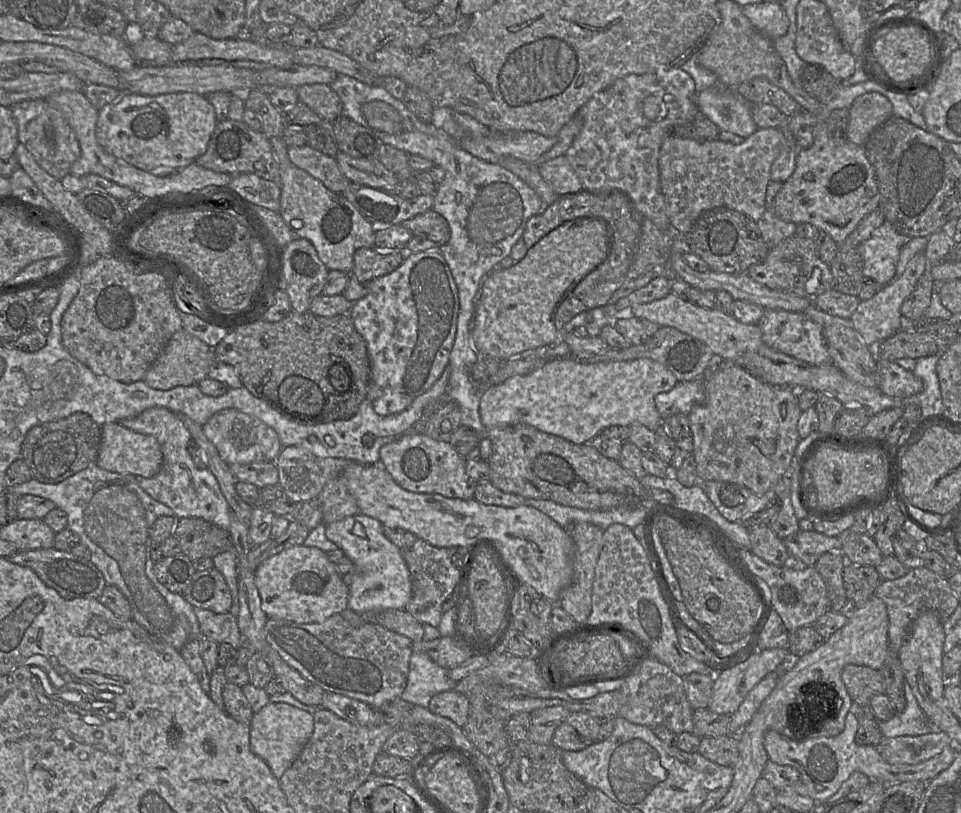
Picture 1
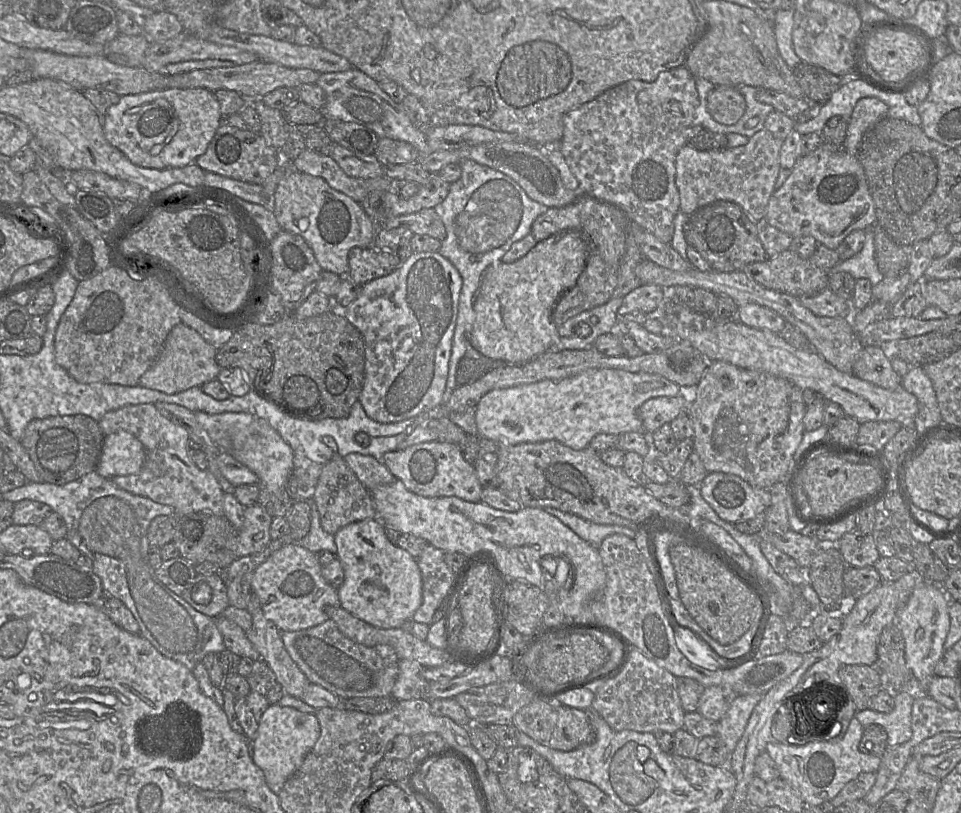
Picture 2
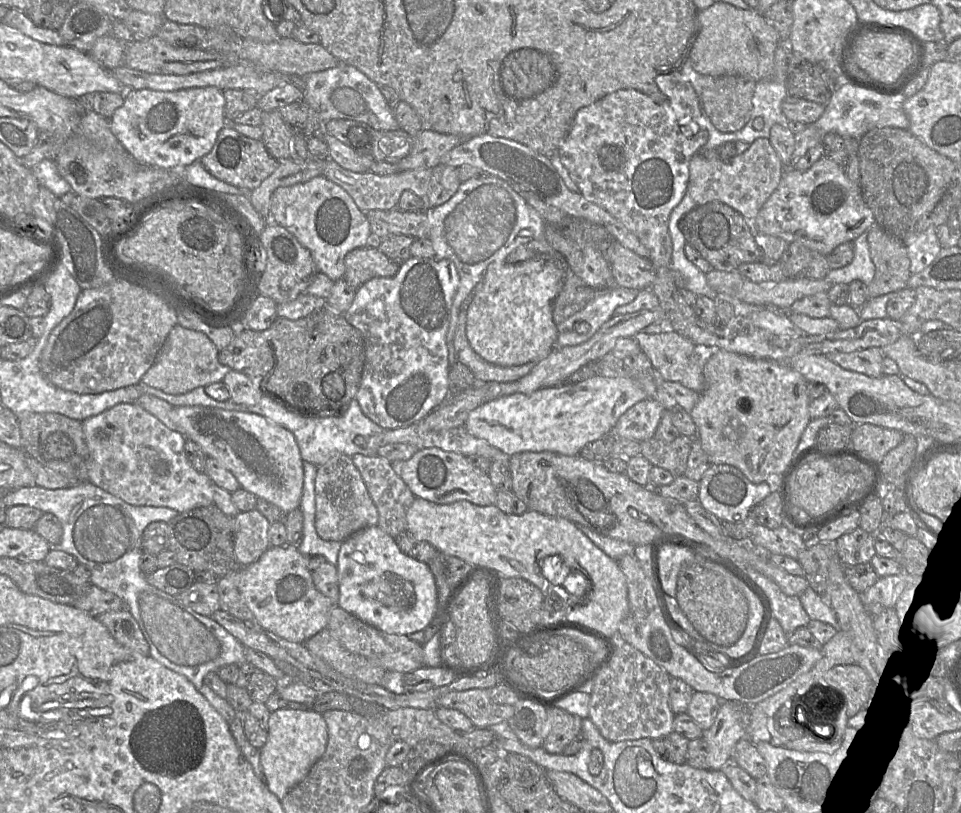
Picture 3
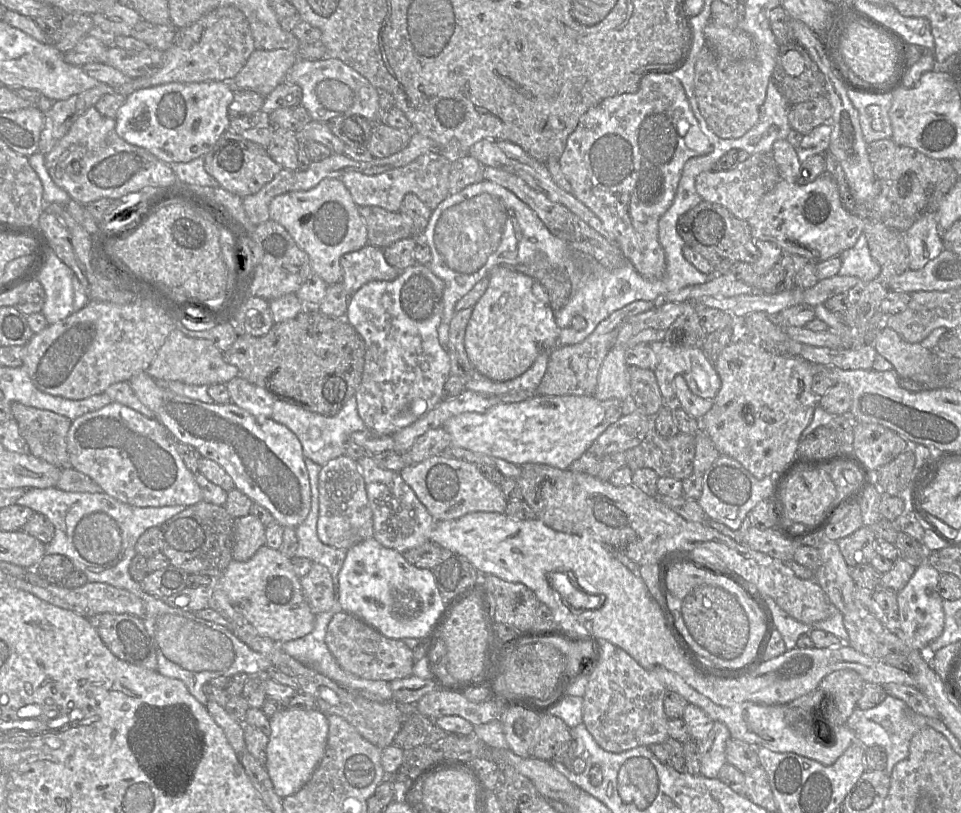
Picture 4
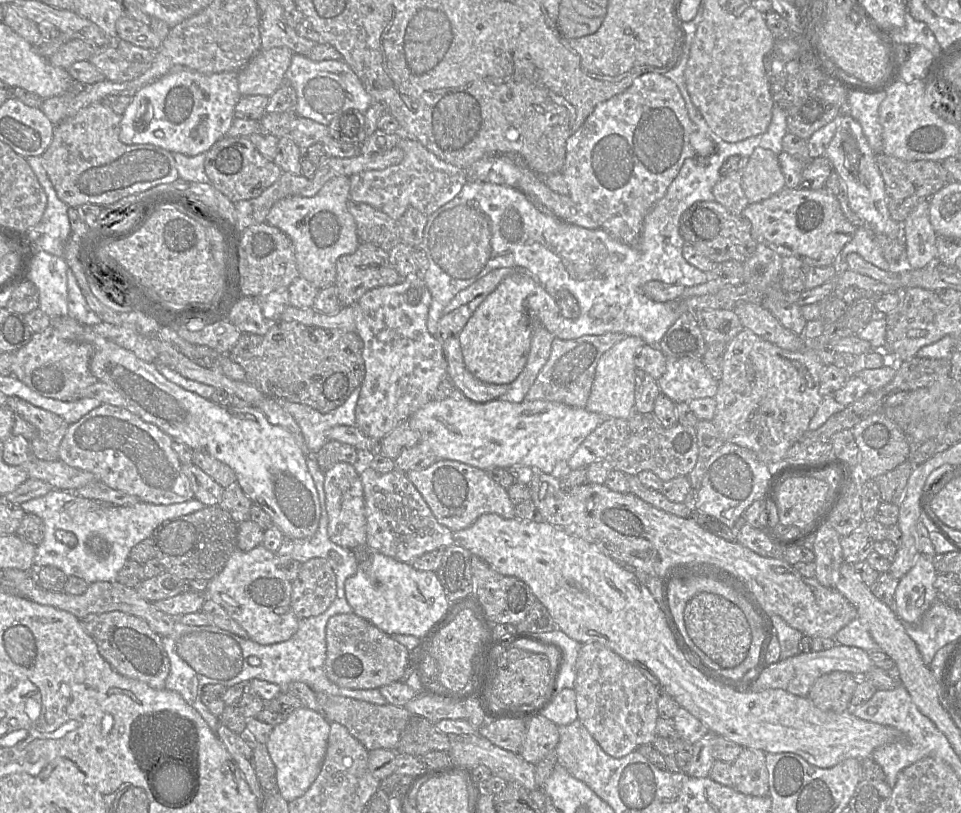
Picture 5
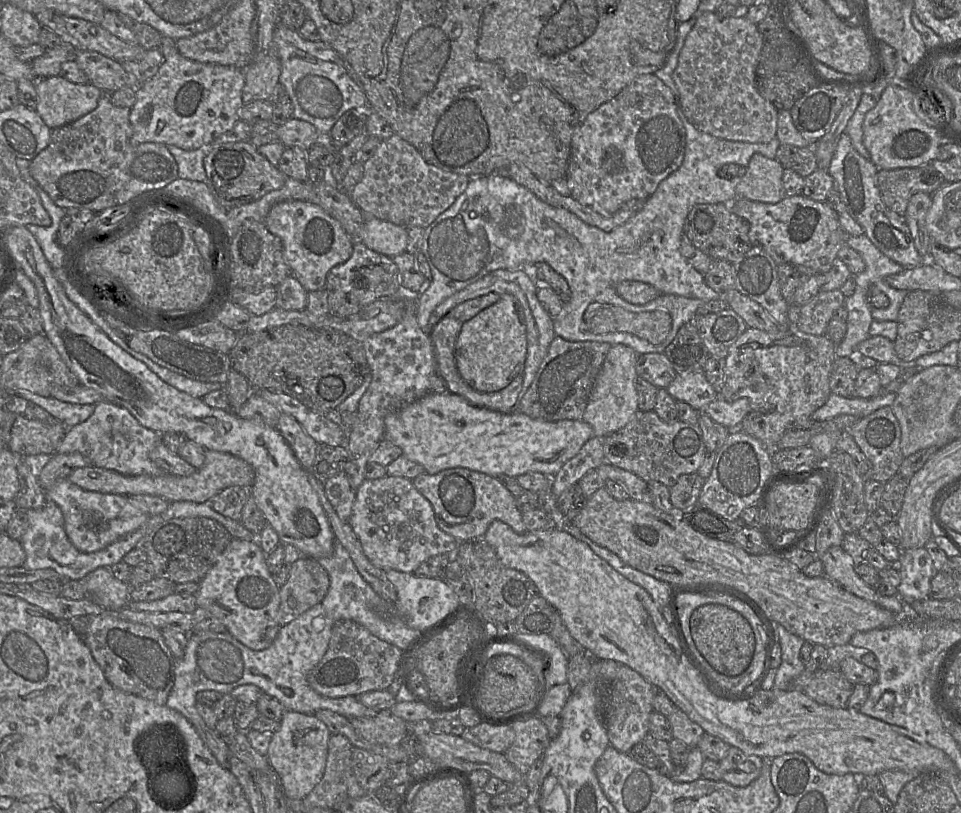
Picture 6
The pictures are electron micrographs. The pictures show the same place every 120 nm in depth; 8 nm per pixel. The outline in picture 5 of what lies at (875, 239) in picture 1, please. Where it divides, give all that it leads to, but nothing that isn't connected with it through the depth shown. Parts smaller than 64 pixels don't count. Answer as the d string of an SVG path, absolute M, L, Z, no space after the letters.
M867 225L857 227L853 239L843 247L832 264L837 274L849 270L846 258L850 253L859 254L866 261L884 271L890 270L890 263L884 258L880 246L874 239L873 231Z

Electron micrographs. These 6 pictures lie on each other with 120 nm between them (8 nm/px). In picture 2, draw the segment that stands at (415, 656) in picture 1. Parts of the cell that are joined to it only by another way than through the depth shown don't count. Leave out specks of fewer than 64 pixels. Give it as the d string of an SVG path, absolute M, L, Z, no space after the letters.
M401 660L392 697L397 701L427 699L429 682L423 677L423 670L424 667L415 660Z

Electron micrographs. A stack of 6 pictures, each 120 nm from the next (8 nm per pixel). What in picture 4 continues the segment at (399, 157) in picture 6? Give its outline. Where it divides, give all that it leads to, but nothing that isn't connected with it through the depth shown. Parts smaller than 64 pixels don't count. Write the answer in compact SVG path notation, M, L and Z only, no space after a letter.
M430 151L420 155L409 164L375 175L365 175L359 172L347 172L341 181L349 190L357 206L381 207L390 212L398 212L404 196L415 194L432 211L449 194L449 174L452 162L439 151Z

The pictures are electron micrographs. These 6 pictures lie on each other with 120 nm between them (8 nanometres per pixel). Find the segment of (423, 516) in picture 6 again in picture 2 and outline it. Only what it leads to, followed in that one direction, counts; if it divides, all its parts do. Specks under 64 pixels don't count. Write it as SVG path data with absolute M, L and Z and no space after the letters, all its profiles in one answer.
M350 453L343 458L358 480L369 491L377 486L390 484L397 479L383 462L372 456Z

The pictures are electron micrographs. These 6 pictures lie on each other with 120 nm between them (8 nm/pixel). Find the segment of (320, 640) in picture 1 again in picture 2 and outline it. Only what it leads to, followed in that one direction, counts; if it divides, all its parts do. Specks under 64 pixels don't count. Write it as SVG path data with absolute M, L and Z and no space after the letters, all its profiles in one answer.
M331 618L304 630L281 632L281 639L310 683L320 685L341 699L391 696L401 661L392 647L359 644L342 634Z

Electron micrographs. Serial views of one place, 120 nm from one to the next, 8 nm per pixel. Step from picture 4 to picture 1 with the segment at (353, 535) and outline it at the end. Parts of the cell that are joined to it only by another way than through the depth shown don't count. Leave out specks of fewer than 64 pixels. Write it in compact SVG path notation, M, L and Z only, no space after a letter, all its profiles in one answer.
M339 475L330 480L318 495L325 525L359 514L355 498L347 489L346 479Z

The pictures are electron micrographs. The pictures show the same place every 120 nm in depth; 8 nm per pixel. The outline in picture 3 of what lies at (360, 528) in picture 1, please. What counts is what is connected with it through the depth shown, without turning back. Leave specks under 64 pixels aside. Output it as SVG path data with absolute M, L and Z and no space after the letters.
M378 525L364 528L341 543L337 574L337 605L382 632L409 635L423 631L434 617L438 593L429 566L402 553L395 539Z

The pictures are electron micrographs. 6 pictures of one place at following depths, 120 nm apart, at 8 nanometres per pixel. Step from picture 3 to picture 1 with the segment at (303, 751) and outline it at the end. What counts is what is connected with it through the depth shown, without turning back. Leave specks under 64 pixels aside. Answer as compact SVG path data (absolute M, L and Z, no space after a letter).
M272 703L254 713L250 723L250 748L263 759L273 775L280 780L293 764L314 731L314 716L287 703Z

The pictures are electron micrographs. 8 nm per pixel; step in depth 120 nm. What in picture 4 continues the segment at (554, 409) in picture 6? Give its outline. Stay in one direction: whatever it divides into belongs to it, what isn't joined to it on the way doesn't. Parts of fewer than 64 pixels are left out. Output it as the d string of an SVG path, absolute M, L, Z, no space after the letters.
M644 300L634 301L614 311L608 318L598 324L595 330L582 342L573 345L558 345L550 351L546 372L537 387L538 396L593 396L597 387L601 364L616 345L616 339L623 323L630 317L647 311L656 303Z

